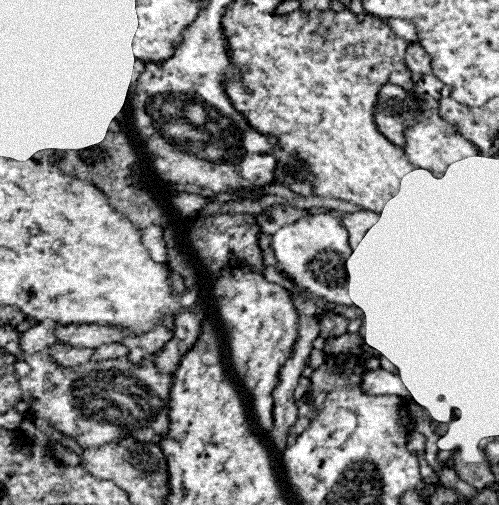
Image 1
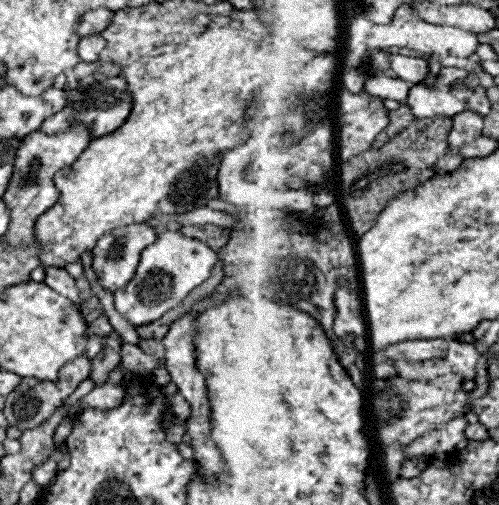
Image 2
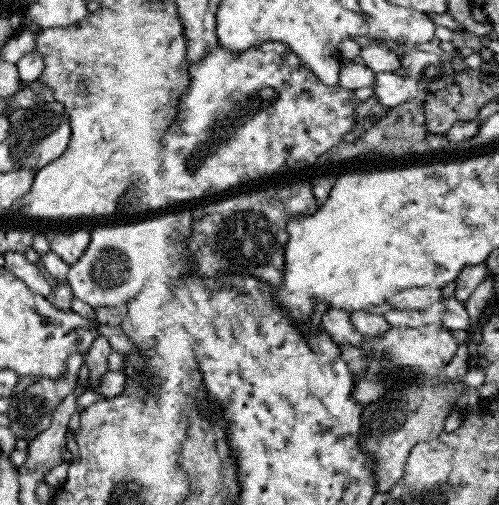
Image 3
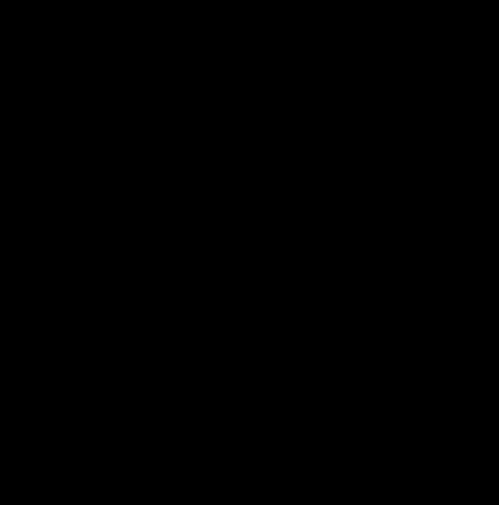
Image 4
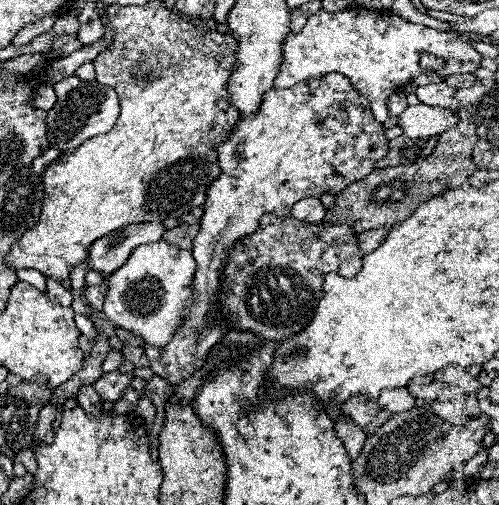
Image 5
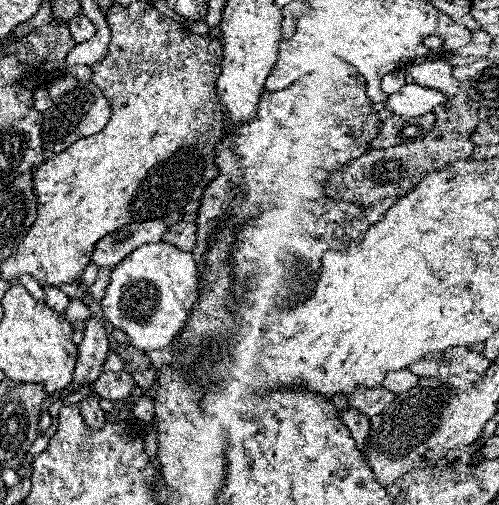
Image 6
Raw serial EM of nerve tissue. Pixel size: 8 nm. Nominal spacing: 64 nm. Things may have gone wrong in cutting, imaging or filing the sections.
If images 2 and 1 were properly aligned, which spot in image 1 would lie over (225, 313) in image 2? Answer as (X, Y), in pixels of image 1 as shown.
(258, 299)

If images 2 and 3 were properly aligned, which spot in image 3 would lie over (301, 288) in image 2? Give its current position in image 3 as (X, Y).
(253, 249)

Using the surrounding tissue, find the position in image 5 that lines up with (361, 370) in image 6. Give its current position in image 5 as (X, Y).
(358, 390)

